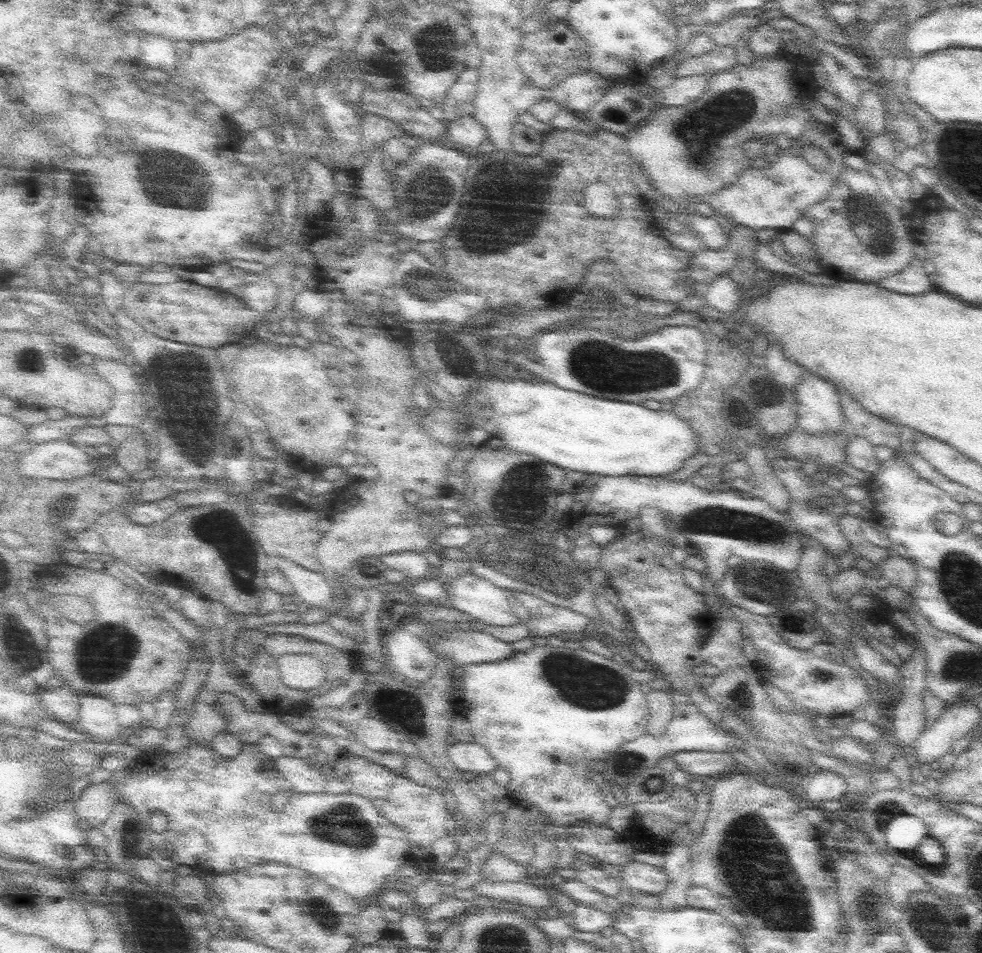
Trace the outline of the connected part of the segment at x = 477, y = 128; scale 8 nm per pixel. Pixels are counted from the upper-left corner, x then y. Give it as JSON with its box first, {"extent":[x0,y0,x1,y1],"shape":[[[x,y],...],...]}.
{"extent":[447,116,487,153],"shape":[[[474,116],[459,117],[447,123],[447,141],[464,150],[476,153],[478,146],[487,140],[487,130]]]}

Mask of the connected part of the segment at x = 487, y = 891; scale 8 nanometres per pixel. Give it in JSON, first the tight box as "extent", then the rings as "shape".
{"extent":[472,877,553,912],"shape":[[[481,877],[472,889],[476,889],[480,895],[492,900],[498,900],[509,904],[518,903],[529,909],[546,910],[552,912],[553,896],[544,887],[538,887],[533,878],[518,882],[491,882]]]}

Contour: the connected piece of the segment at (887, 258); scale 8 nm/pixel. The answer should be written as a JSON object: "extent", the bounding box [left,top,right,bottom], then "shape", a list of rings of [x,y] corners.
{"extent":[806,167,916,282],"shape":[[[846,167],[838,178],[836,186],[828,192],[819,203],[812,205],[806,215],[814,226],[814,232],[809,239],[815,246],[819,256],[819,266],[827,276],[846,281],[880,282],[888,276],[894,276],[916,258],[916,246],[910,241],[910,224],[905,220],[900,210],[900,204],[892,202],[883,188],[878,186],[877,179],[870,171],[859,171]]]}

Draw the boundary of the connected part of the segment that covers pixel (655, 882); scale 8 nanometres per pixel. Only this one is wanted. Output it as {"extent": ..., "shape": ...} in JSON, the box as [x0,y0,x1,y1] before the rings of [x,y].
{"extent":[620,861,669,894],"shape":[[[630,861],[623,866],[620,880],[624,890],[641,890],[648,894],[662,894],[669,885],[669,876],[664,869],[644,862]]]}

